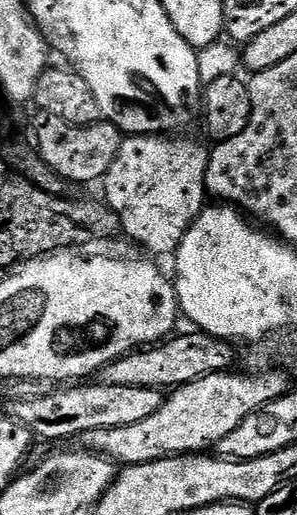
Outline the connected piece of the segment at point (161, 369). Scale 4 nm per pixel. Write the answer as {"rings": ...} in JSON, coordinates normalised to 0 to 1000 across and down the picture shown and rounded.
{"rings":[[[667,641],[643,645],[616,652],[593,650],[535,670],[458,680],[397,695],[337,720],[337,744],[562,757],[616,750],[690,728],[768,720],[788,713],[781,709],[791,699],[788,670],[774,662],[734,658]]]}

